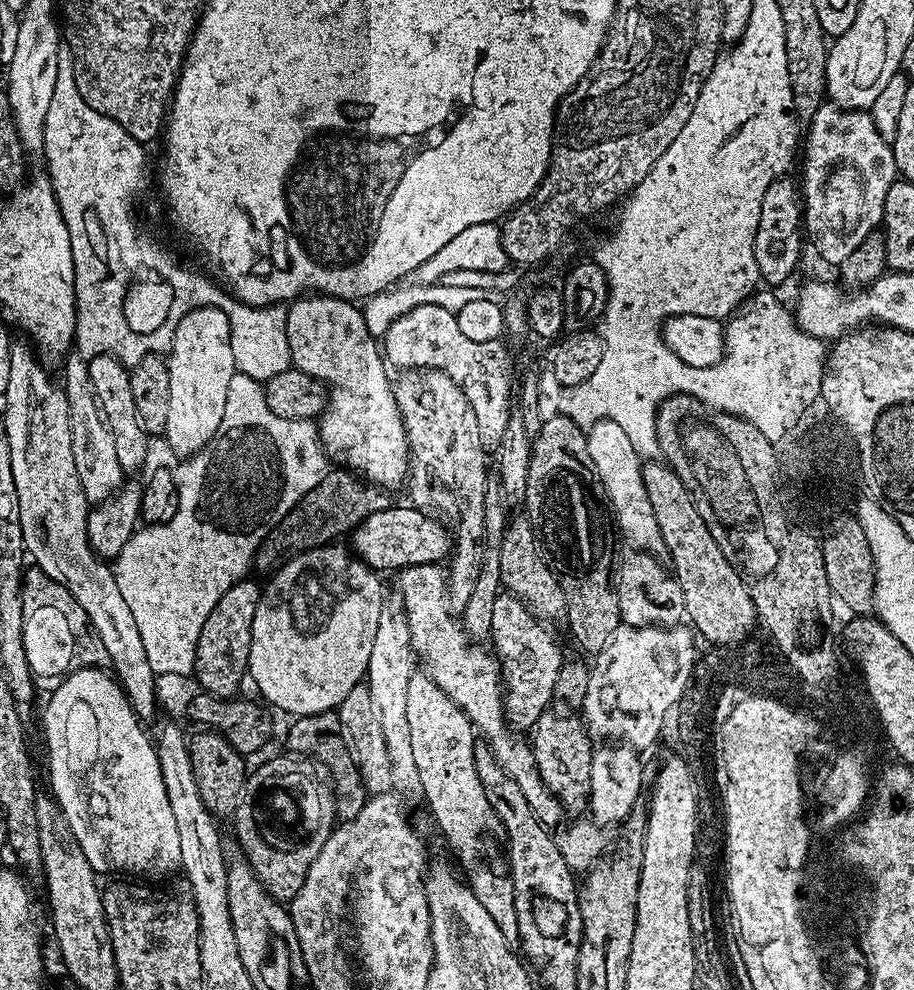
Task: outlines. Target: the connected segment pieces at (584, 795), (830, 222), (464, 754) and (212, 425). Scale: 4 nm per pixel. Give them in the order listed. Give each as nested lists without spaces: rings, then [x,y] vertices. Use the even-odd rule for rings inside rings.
[[[544,712],[542,718],[538,718],[538,722],[530,729],[534,762],[538,766],[542,782],[559,800],[560,807],[565,813],[580,812],[583,808],[585,811],[590,804],[590,768],[594,740],[579,715],[560,712]]]
[[[831,102],[818,108],[806,132],[806,148],[802,150],[802,203],[805,215],[802,222],[805,233],[812,234],[814,248],[821,260],[838,266],[855,251],[867,234],[874,232],[883,223],[887,191],[898,178],[893,150],[891,143],[878,132],[871,113],[840,108]]]
[[[422,670],[413,671],[410,686],[406,689],[406,719],[410,726],[410,743],[414,763],[418,765],[418,782],[422,797],[424,796],[425,802],[428,803],[428,808],[432,811],[432,816],[436,819],[436,824],[440,827],[440,832],[444,835],[449,850],[456,855],[461,868],[459,871],[469,890],[474,894],[474,898],[478,898],[486,914],[494,918],[498,930],[502,930],[502,938],[506,938],[506,942],[510,945],[519,945],[518,914],[514,910],[512,878],[507,871],[498,870],[495,862],[491,860],[492,851],[496,848],[495,836],[496,832],[498,836],[500,819],[498,814],[494,814],[490,802],[486,799],[486,790],[482,790],[482,782],[478,782],[478,770],[474,762],[478,743],[477,733],[466,718],[464,711],[448,697],[446,690],[442,690],[442,686],[438,686],[438,682],[431,680]]]
[[[217,308],[190,309],[182,322],[178,322],[178,330],[174,330],[174,342],[166,359],[170,370],[170,411],[166,414],[162,436],[180,458],[187,458],[203,450],[210,438],[214,438],[218,426],[222,426],[226,390],[237,372],[226,314]]]

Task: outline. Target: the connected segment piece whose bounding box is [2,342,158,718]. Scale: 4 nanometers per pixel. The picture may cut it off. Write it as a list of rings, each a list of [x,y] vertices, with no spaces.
[[[13,343],[10,350],[10,382],[6,382],[6,390],[2,394],[2,427],[6,430],[6,442],[10,446],[10,470],[14,470],[14,490],[18,494],[18,514],[22,522],[24,547],[35,567],[54,578],[54,582],[66,586],[66,590],[70,590],[74,602],[78,602],[83,619],[92,623],[92,628],[112,663],[111,671],[128,698],[128,705],[137,716],[147,718],[158,712],[155,690],[157,675],[146,659],[146,650],[142,647],[142,638],[138,635],[134,616],[130,614],[130,606],[126,606],[126,601],[118,591],[115,571],[93,552],[88,541],[90,505],[86,494],[82,494],[82,482],[78,482],[78,469],[74,467],[68,399],[58,387],[57,381],[55,384],[48,377],[47,370],[40,365],[41,357],[34,351],[33,345],[23,343]]]

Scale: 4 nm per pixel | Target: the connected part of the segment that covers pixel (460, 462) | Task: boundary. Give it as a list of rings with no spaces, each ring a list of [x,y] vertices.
[[[410,368],[399,373],[400,377],[395,377],[392,385],[392,393],[394,394],[394,402],[398,404],[398,410],[402,414],[402,422],[406,430],[406,438],[408,439],[408,479],[406,481],[406,489],[408,488],[408,496],[410,504],[413,508],[421,511],[422,514],[428,515],[432,519],[436,519],[438,523],[443,524],[451,533],[452,551],[450,559],[446,564],[446,575],[448,578],[448,607],[453,613],[461,614],[468,608],[468,603],[472,600],[472,595],[476,592],[476,587],[480,584],[480,571],[484,568],[484,552],[486,553],[486,545],[484,543],[484,523],[486,522],[486,490],[490,483],[488,477],[488,456],[486,445],[482,434],[478,430],[478,418],[474,418],[474,406],[470,406],[470,402],[466,402],[466,394],[464,390],[457,386],[451,376],[447,376],[442,370],[437,368]]]

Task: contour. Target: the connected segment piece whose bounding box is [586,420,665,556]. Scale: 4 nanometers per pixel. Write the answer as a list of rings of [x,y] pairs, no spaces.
[[[600,420],[587,431],[590,454],[587,459],[592,465],[597,481],[602,486],[614,510],[614,516],[626,541],[637,551],[649,552],[660,556],[665,553],[664,539],[658,530],[657,518],[646,494],[643,480],[643,459],[631,445],[630,438],[623,432],[622,426],[609,420]]]

